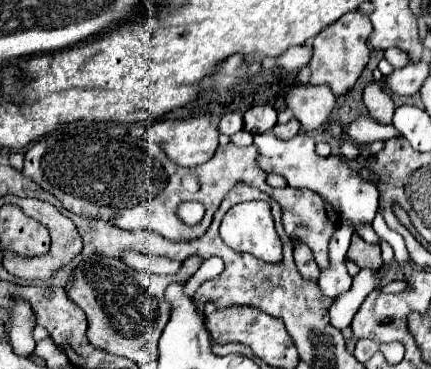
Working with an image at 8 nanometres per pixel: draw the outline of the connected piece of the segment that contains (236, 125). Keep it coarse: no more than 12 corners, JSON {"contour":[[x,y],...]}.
{"contour":[[229,113],[219,123],[219,131],[235,135],[243,129],[243,115]]}

